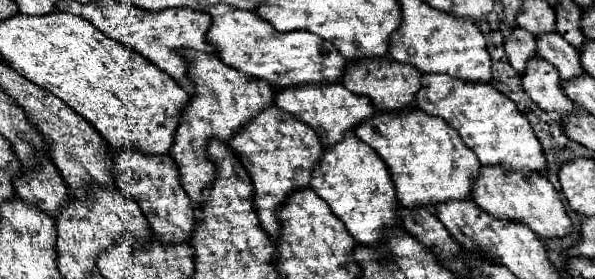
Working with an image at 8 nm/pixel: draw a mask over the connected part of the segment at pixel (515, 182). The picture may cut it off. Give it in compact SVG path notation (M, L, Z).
M483 168L483 174L479 174L479 186L475 186L473 200L489 216L523 224L543 240L565 238L573 228L559 194L551 186L551 182L539 174L503 174L503 170Z

